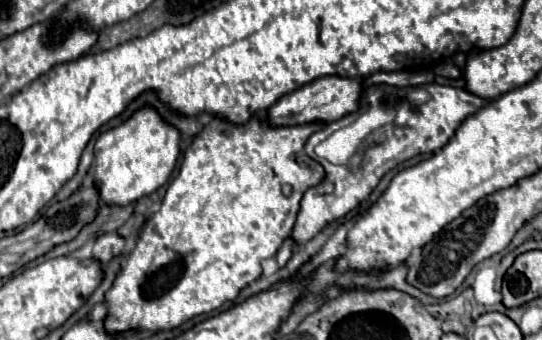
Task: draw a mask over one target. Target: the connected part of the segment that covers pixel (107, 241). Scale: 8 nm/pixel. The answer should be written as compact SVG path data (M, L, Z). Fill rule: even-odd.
M109 232L109 234L101 234L91 248L91 254L101 260L103 264L107 264L111 258L119 256L125 248L125 238L117 232Z

